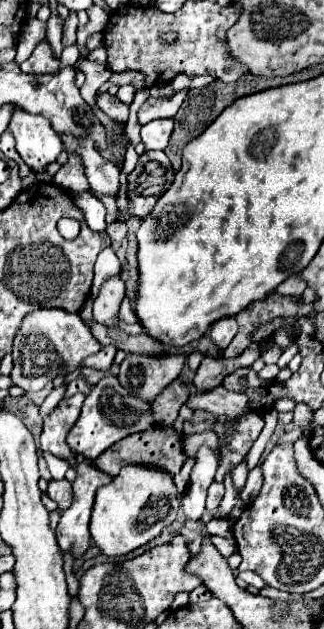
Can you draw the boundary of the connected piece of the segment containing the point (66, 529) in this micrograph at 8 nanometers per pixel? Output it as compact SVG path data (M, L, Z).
M84 460L78 464L78 476L72 482L72 504L68 510L62 512L56 536L62 552L70 552L76 558L80 558L90 548L90 512L94 504L94 494L100 486L106 486L112 478L98 468L92 466L92 462Z

